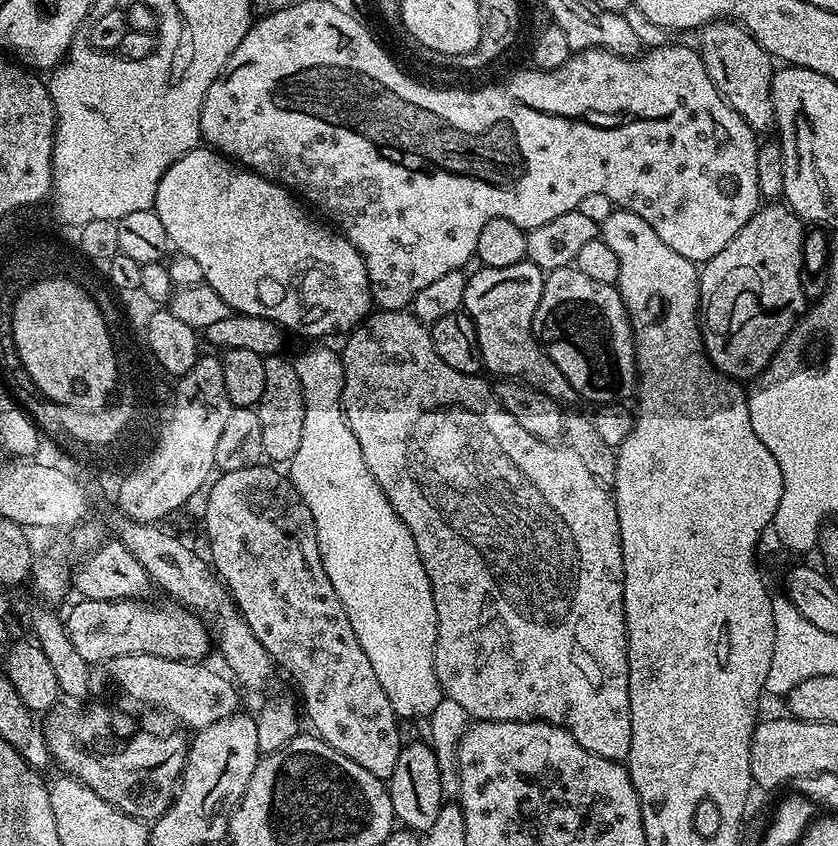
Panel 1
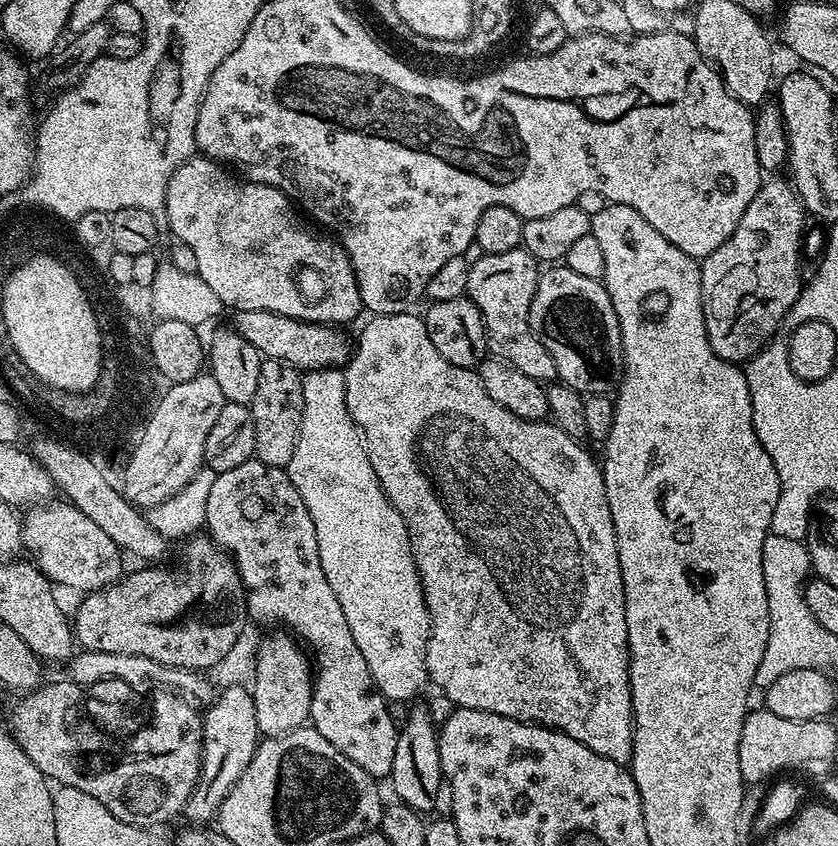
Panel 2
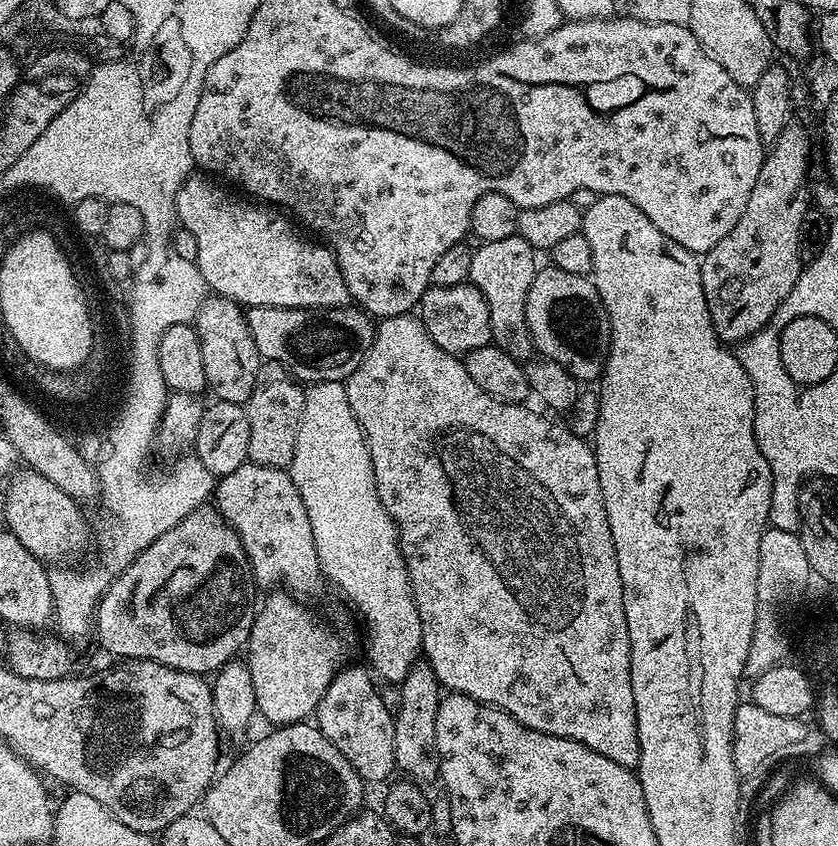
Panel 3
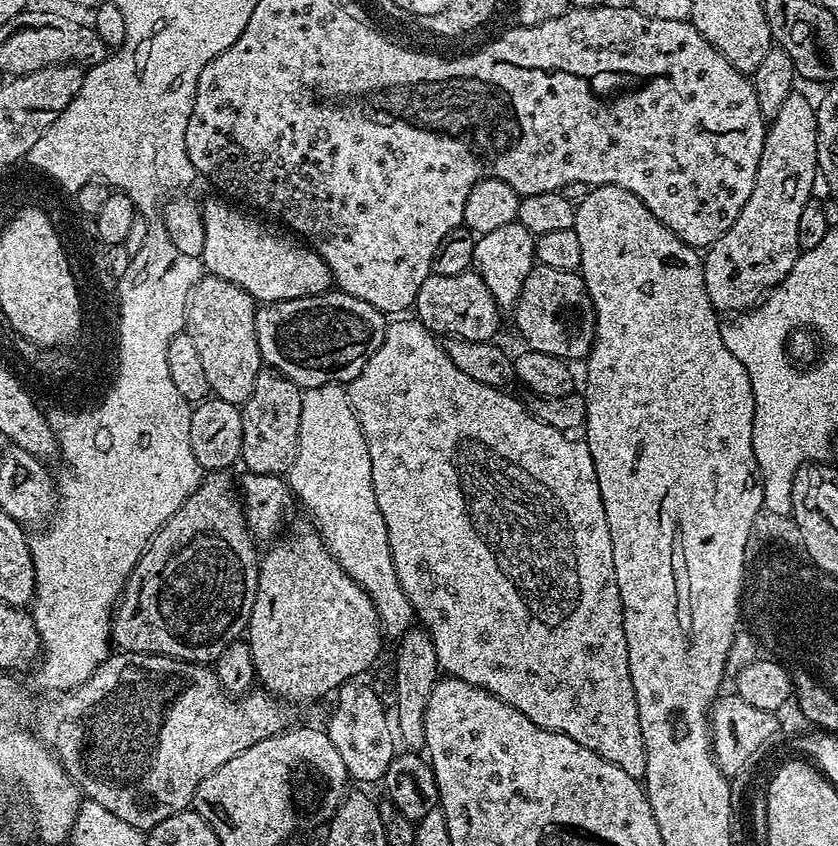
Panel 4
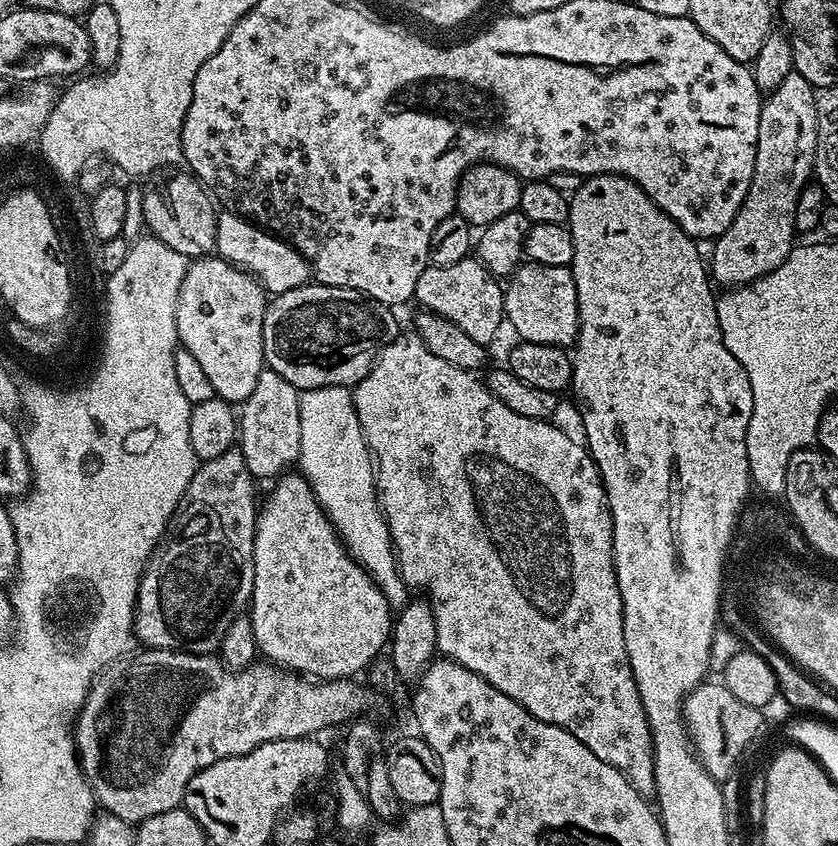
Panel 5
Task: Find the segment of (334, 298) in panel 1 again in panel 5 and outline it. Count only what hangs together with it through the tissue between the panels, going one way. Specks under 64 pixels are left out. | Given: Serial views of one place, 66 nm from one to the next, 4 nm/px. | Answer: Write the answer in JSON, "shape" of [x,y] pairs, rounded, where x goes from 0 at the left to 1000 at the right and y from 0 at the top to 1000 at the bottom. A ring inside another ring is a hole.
{"shape":[[[267,248],[258,258],[258,292],[264,307],[273,307],[282,317],[297,322],[315,339],[316,346],[333,348],[369,335],[370,318],[365,305],[356,300],[342,283],[326,279],[317,270],[300,259]]]}

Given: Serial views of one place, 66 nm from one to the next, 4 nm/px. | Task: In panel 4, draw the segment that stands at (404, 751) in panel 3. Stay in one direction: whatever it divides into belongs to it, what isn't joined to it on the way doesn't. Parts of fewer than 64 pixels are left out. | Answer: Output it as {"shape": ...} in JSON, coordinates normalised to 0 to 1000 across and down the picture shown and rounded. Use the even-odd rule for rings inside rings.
{"shape":[[[493,740],[488,742],[481,752],[476,753],[475,761],[477,764],[473,768],[473,784],[470,784],[474,799],[470,861],[483,885],[501,887],[506,884],[508,832],[513,830],[513,820],[526,798],[525,784],[523,783],[523,773],[518,768],[518,759],[505,741]]]}

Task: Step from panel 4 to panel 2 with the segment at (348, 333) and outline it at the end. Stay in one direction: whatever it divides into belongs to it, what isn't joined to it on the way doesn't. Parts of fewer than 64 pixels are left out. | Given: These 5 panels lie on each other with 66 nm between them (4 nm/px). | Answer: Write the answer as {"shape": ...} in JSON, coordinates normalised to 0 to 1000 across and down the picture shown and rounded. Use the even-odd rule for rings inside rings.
{"shape":[[[289,366],[282,369],[279,391],[298,409],[310,415],[311,422],[335,426],[363,440],[378,440],[381,435],[409,436],[420,423],[421,398],[415,398],[409,387],[394,383],[368,383],[363,378],[341,376],[322,366]]]}

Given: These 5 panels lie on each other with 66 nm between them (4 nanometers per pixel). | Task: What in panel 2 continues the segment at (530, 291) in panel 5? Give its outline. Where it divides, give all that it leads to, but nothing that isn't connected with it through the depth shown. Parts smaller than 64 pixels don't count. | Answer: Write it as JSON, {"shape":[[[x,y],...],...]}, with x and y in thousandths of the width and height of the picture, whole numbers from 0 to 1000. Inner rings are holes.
{"shape":[[[677,314],[650,316],[637,343],[637,357],[632,357],[632,385],[647,409],[652,409],[656,423],[661,423],[667,453],[678,454],[693,466],[721,466],[739,455],[745,439],[742,395],[737,371],[733,371],[733,357],[728,357],[728,348],[717,332],[685,324]]]}

